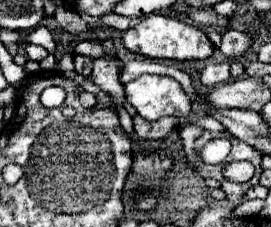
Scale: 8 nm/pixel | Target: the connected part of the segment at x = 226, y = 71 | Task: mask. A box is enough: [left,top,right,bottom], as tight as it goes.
[200,62,230,88]

